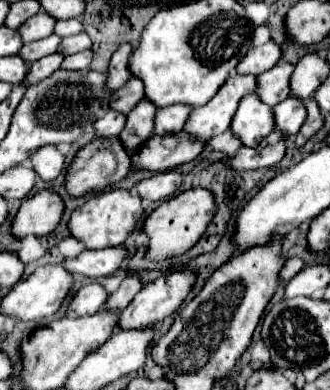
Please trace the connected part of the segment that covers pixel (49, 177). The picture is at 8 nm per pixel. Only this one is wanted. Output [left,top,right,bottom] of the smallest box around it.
[31,145,65,181]

